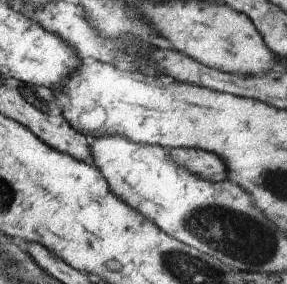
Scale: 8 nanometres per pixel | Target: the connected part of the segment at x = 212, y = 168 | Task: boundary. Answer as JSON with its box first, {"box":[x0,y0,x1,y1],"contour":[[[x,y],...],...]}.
{"box":[172,149,226,181],"contour":[[[172,149],[172,159],[178,165],[184,165],[190,173],[208,181],[222,181],[226,177],[226,169],[222,161],[208,151],[198,151],[198,149]]]}

